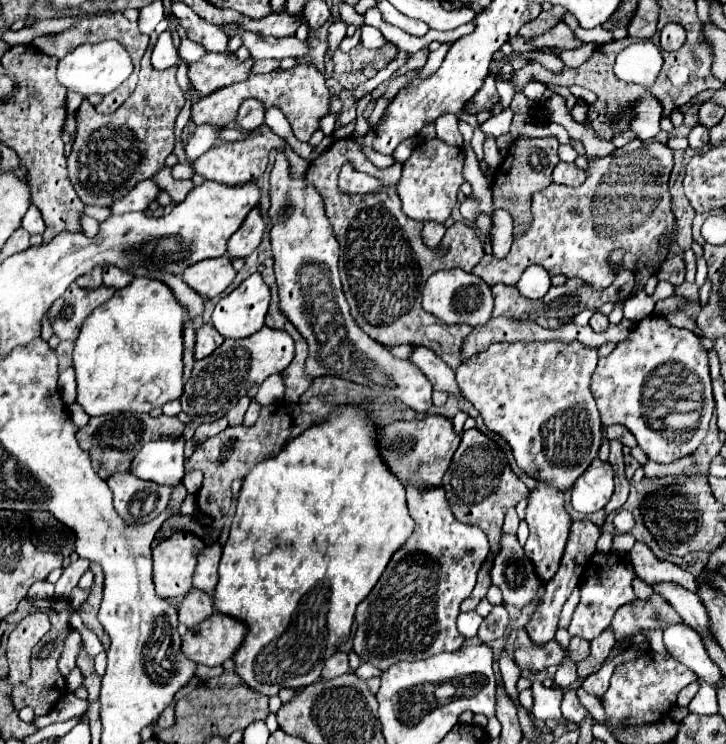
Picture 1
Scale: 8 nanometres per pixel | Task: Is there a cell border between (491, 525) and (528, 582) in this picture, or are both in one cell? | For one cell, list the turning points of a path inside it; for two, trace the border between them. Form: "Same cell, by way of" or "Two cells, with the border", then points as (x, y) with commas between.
Two cells, with the border (492, 583), (490, 571), (493, 567), (494, 557), (497, 555), (497, 552), (500, 548), (502, 532)

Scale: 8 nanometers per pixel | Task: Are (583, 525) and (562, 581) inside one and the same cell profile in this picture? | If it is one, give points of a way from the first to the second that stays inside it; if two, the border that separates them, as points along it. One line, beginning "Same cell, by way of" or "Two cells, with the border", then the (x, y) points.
Same cell, by way of (576, 539), (570, 563)

